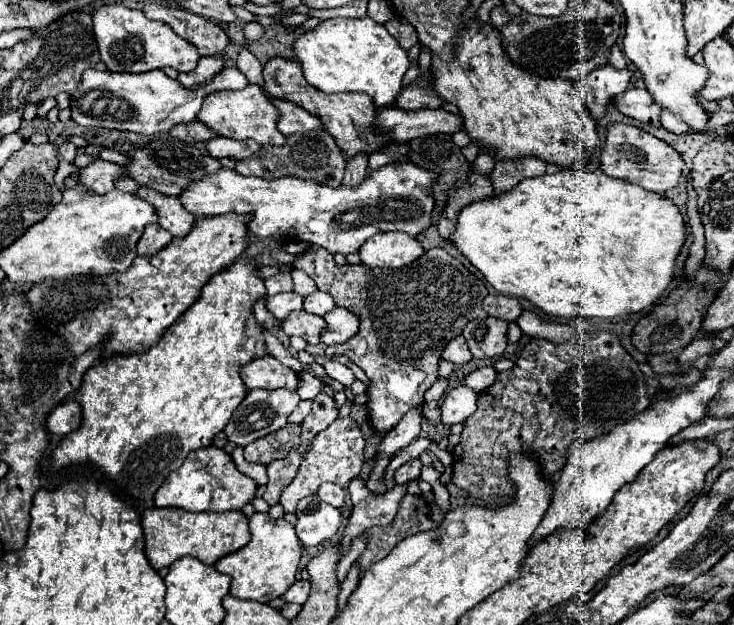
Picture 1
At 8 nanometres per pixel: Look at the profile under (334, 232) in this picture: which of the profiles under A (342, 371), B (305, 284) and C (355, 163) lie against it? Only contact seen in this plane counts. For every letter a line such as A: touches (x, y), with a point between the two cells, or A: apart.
A: apart
B: apart
C: touches (354, 186)

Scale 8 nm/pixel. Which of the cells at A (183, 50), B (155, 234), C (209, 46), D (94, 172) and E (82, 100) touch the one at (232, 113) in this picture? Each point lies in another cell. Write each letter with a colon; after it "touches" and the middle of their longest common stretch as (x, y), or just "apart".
A: apart
B: apart
C: apart
D: apart
E: touches (214, 92)

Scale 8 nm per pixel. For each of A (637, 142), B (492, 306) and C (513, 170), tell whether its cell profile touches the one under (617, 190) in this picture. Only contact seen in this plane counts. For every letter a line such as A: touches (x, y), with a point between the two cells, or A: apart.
A: touches (629, 182)
B: touches (508, 295)
C: touches (522, 180)

